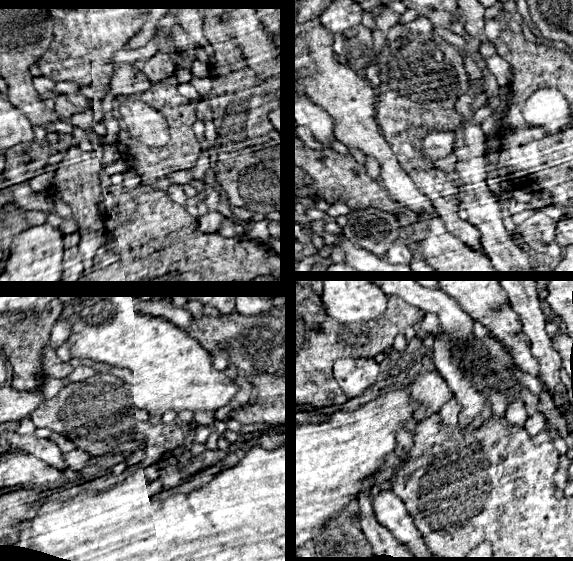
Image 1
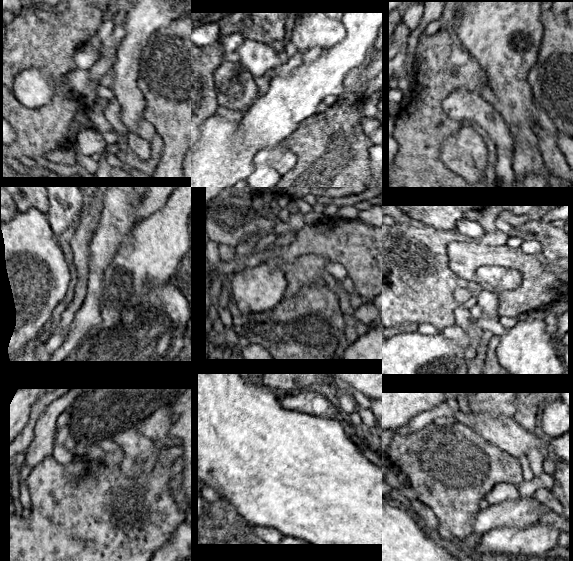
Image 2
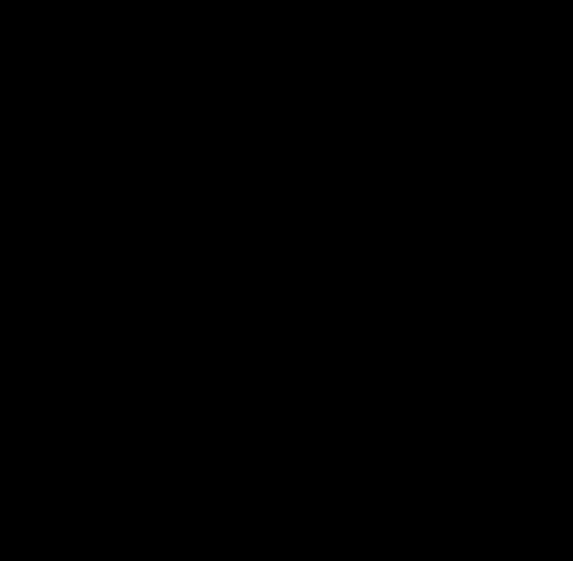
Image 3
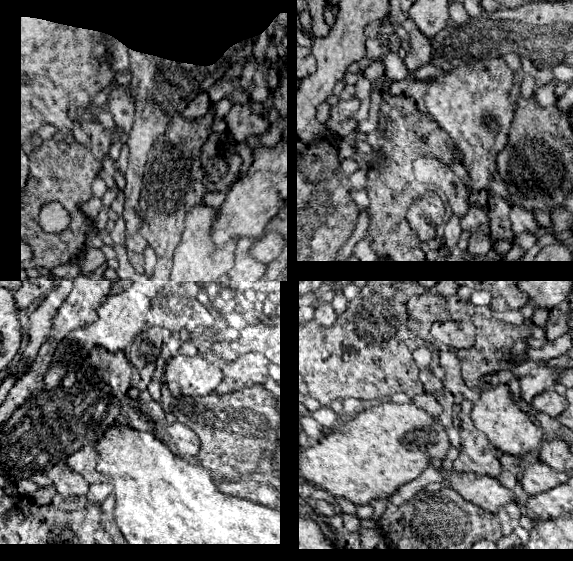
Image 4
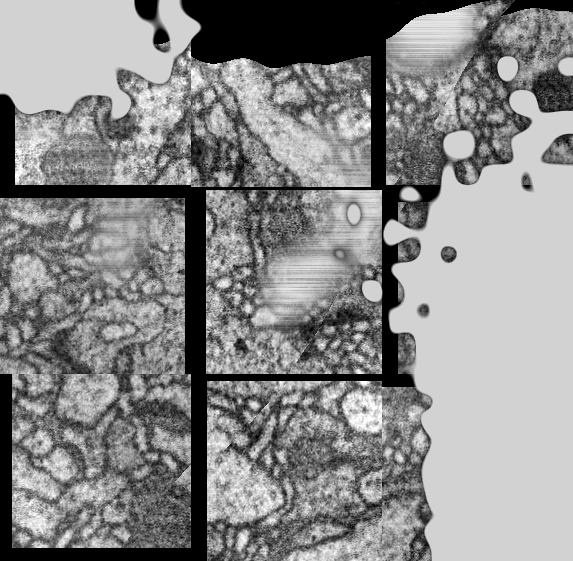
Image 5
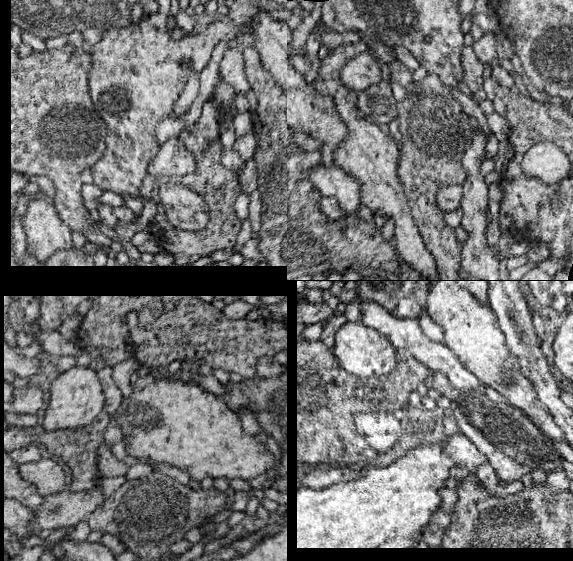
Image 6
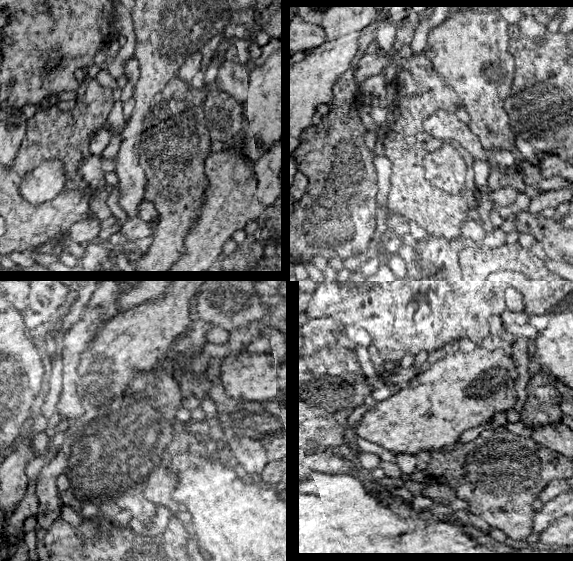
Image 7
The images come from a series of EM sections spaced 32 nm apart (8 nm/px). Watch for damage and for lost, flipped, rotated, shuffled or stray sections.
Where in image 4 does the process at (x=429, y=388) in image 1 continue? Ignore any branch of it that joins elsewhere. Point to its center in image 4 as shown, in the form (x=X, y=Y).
(x=84, y=462)

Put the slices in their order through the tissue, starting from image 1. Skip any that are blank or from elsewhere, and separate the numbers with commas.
1, 6, 5, 7, 2, 4

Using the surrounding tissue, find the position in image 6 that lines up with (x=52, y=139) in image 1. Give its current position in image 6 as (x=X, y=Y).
(x=91, y=250)

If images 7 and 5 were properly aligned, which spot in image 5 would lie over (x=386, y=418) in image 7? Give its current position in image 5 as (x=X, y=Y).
(x=260, y=487)

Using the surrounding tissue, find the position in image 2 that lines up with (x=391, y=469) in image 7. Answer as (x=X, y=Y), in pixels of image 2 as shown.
(x=365, y=413)

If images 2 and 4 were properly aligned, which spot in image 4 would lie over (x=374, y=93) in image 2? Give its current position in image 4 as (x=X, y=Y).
(x=349, y=133)

